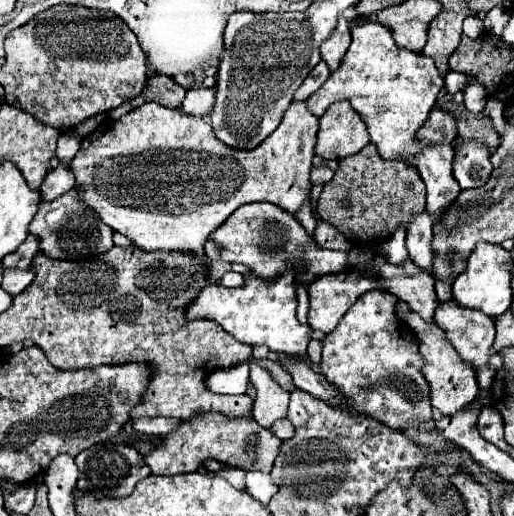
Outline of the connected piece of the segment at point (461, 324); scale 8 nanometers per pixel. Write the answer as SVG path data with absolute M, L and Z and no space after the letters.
M454 300L444 302L436 308L434 320L438 322L440 328L444 328L446 338L450 340L450 344L454 344L454 348L458 350L458 354L462 356L462 360L470 362L476 368L478 374L478 384L480 388L490 388L492 380L494 380L494 370L488 368L488 356L490 356L490 346L494 342L496 336L496 328L494 328L494 320L478 310L470 310L470 308L458 308L458 304L454 304Z

